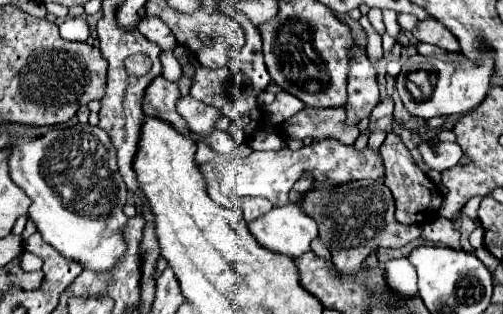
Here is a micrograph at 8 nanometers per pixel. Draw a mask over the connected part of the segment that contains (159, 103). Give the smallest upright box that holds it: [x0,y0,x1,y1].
[143,77,191,137]

